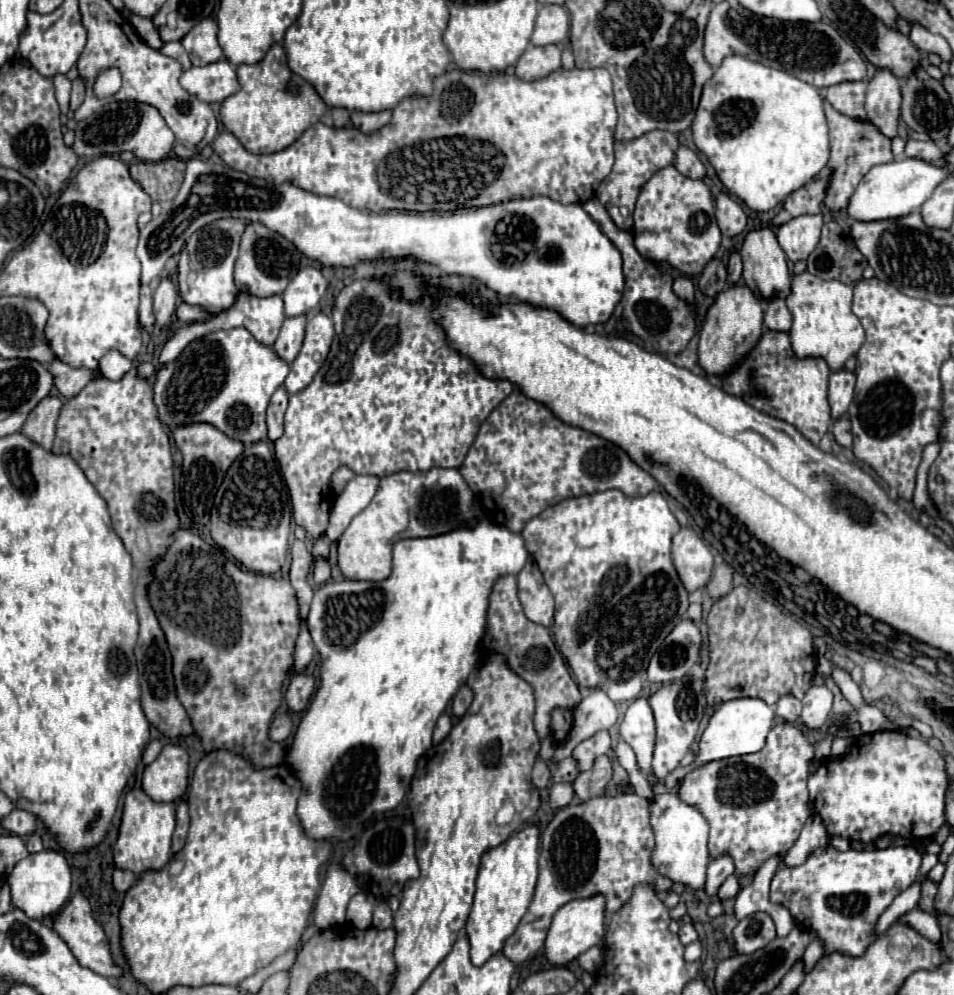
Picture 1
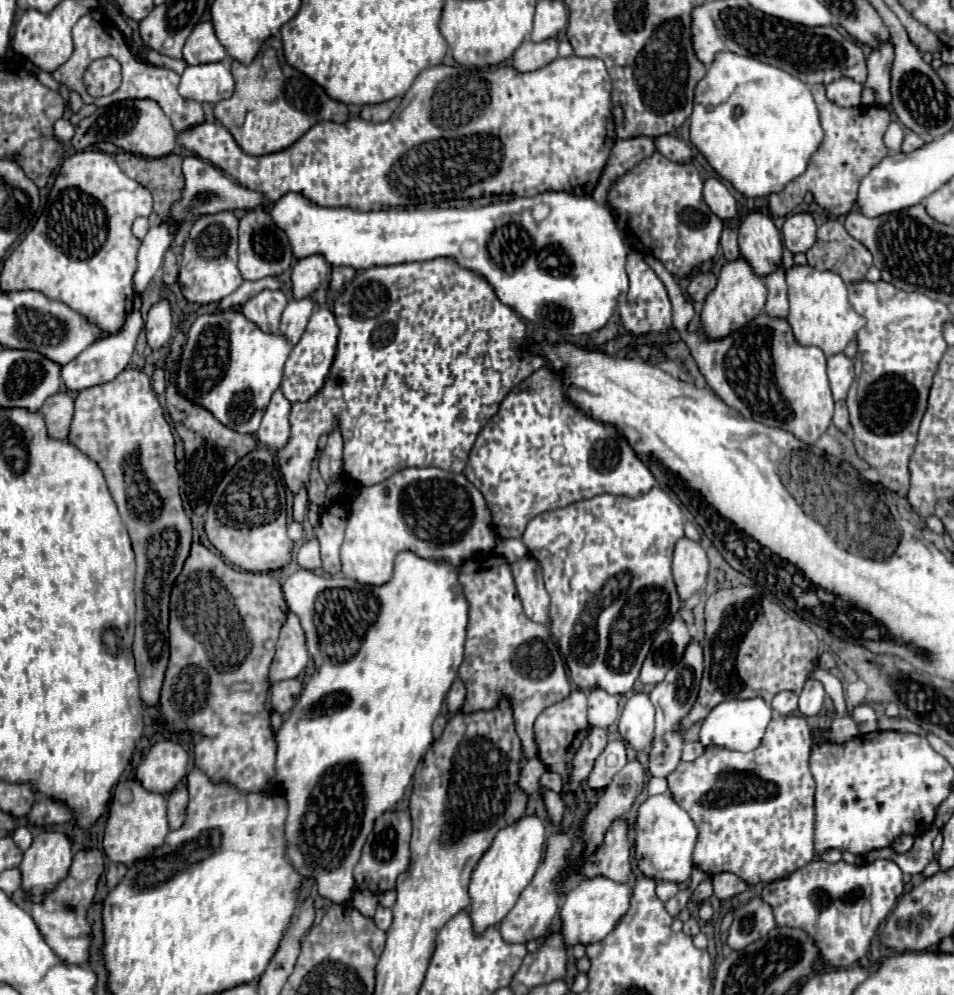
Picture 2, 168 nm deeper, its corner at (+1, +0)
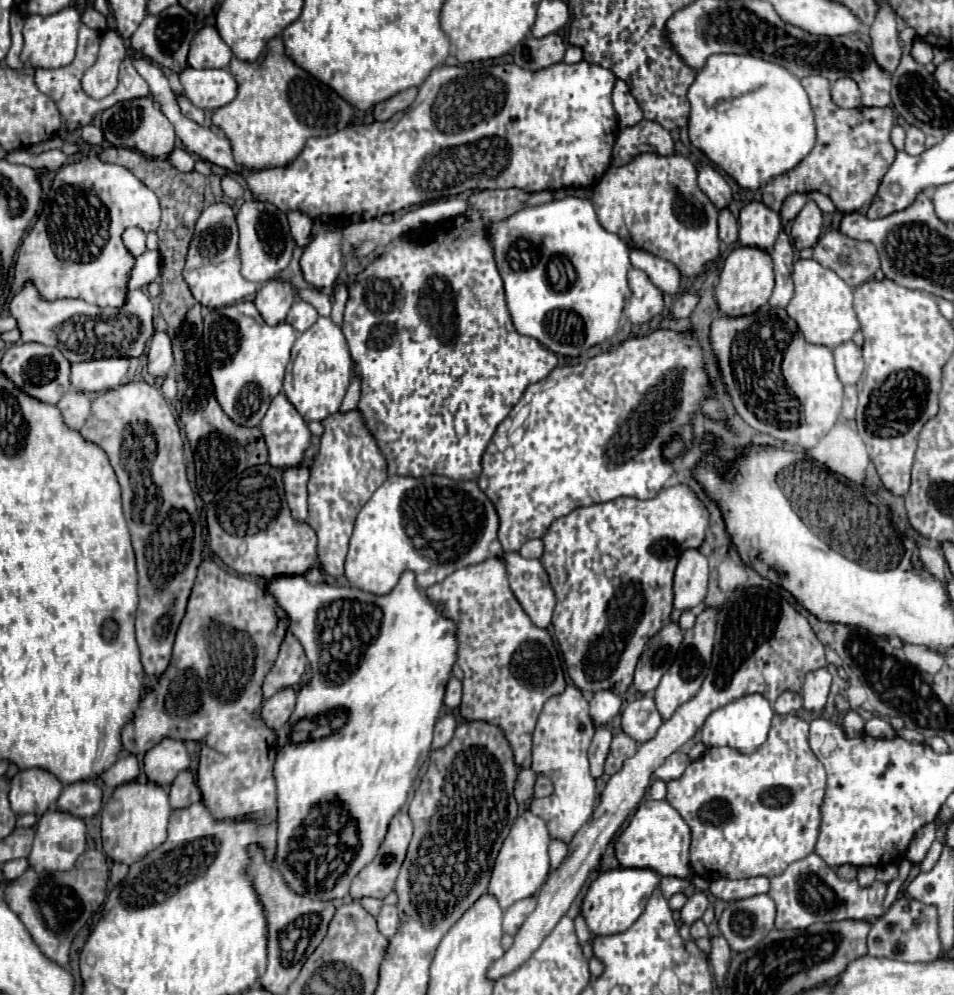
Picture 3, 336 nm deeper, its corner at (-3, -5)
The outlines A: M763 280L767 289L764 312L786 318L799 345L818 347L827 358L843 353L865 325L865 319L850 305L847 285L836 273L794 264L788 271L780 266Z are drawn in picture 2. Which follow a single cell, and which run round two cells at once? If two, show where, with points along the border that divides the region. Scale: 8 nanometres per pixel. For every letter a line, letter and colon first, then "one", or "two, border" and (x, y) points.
A: two, border (785, 271), (784, 280), (788, 300), (788, 311), (785, 317)

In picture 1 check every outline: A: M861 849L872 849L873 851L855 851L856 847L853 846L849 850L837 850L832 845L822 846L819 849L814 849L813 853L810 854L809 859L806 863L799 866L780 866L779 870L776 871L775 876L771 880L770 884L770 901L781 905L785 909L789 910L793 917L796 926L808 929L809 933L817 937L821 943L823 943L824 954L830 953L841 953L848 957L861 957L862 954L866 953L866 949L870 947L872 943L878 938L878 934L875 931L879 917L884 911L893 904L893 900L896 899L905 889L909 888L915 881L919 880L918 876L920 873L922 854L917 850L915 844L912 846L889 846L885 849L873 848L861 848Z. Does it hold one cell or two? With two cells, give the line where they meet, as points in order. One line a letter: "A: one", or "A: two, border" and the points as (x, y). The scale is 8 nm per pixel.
A: one

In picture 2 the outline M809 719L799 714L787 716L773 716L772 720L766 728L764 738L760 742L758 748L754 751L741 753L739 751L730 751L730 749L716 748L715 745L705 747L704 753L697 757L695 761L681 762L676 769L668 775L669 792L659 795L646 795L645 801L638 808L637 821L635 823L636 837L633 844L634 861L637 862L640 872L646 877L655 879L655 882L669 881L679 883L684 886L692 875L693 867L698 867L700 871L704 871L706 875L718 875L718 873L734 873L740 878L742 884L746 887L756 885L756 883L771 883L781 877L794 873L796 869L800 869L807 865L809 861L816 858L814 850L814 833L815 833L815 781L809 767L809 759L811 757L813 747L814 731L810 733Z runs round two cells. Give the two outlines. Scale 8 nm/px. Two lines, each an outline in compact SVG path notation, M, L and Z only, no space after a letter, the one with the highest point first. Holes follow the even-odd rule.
M798 713L774 715L756 750L741 753L709 745L695 761L681 762L672 770L667 777L669 792L698 829L693 866L710 878L718 873L734 873L748 887L786 877L816 858L815 781L809 767L814 731L810 733L808 723L809 719Z
M670 792L646 795L638 808L633 844L634 861L640 872L655 882L669 881L684 886L693 869L693 849L696 847L698 829L692 817L674 801Z

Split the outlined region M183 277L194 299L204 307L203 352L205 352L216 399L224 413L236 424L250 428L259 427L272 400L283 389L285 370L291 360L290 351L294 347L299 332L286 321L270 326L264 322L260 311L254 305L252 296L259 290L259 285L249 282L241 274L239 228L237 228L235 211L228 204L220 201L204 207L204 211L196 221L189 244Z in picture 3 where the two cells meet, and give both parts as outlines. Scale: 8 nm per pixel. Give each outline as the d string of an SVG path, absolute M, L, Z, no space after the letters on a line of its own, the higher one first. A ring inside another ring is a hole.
M224 202L204 207L196 221L195 230L185 258L183 277L192 296L207 309L218 308L252 298L259 285L241 274L239 228L235 211Z
M252 298L231 305L213 309L203 309L203 347L207 368L212 378L216 399L233 422L250 428L259 427L262 418L272 402L283 389L284 374L291 360L290 351L294 347L299 332L288 322L270 326L260 315Z

